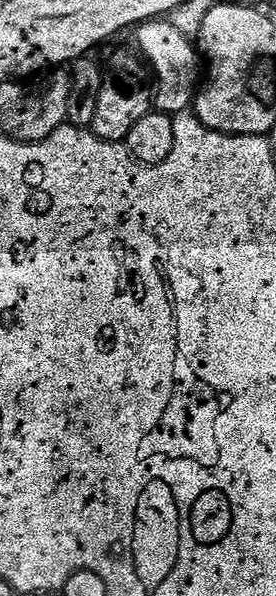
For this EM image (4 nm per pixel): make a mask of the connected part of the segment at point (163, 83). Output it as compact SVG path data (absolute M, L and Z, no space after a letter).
M149 19L139 26L141 49L139 49L139 52L146 58L151 72L152 69L156 72L157 85L154 85L155 108L161 113L175 115L185 112L193 104L198 92L198 82L202 77L202 57L194 41L194 46L192 46L191 39L178 26L171 25L168 21L171 20Z

